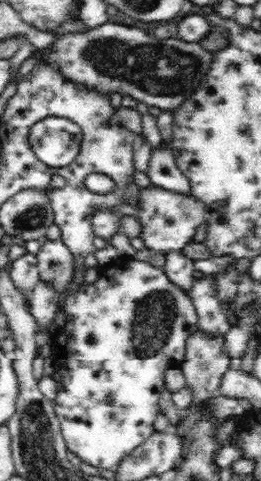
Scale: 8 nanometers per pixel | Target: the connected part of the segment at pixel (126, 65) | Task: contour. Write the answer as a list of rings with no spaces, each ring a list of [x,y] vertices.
[[[108,21],[95,28],[88,27],[83,32],[61,34],[45,47],[43,58],[36,64],[48,66],[59,73],[65,81],[83,86],[99,96],[107,98],[113,94],[121,94],[123,97],[131,96],[137,102],[147,104],[148,107],[155,106],[159,110],[172,112],[198,89],[203,78],[209,73],[215,56],[215,51],[207,49],[201,42],[187,42],[179,37],[160,39],[143,28]]]

